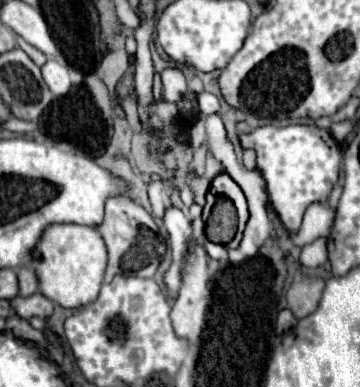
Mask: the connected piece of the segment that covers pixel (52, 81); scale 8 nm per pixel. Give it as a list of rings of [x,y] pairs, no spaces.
[[[49,60],[43,68],[41,68],[41,74],[47,82],[47,86],[51,88],[51,92],[55,96],[65,96],[71,88],[71,80],[69,80],[69,72],[67,68],[63,68],[61,64],[57,64],[55,60]]]

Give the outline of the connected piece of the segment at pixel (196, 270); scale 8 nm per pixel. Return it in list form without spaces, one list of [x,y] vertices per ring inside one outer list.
[[[197,240],[187,248],[187,256],[181,270],[181,290],[171,310],[171,320],[177,336],[197,340],[205,322],[209,304],[209,274],[207,252]]]

